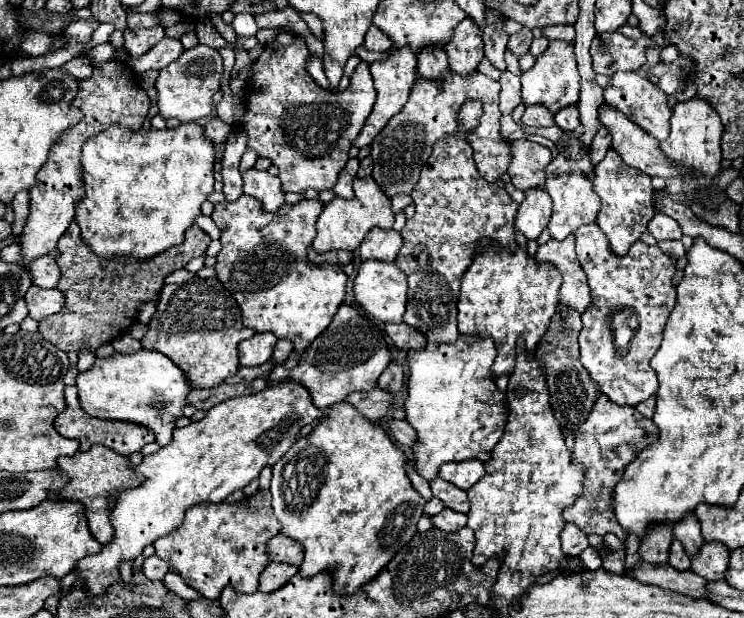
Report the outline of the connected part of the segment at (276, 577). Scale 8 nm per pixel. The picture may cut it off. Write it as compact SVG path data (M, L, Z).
M269 563L261 577L259 577L259 591L261 593L271 593L283 587L293 575L297 573L295 565L285 565L285 563Z

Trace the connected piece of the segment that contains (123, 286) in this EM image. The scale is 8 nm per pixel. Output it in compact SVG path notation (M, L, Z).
M73 223L55 247L59 253L55 261L61 269L57 289L63 291L65 305L57 315L51 315L39 323L39 333L65 353L79 353L81 349L95 353L101 345L109 345L121 333L127 333L137 319L137 307L151 301L157 303L165 277L185 267L193 257L205 255L209 241L209 235L193 225L187 229L183 245L171 247L171 251L165 251L159 259L149 259L147 263L135 263L135 259L99 259L83 247L79 227Z

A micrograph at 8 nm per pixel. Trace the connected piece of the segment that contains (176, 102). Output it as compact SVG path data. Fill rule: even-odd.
M207 45L185 49L179 59L175 59L173 63L169 63L165 69L159 71L159 77L155 81L159 115L165 121L177 117L181 123L199 121L207 117L213 109L213 95L219 91L221 73L223 73L223 61L217 49L211 49Z

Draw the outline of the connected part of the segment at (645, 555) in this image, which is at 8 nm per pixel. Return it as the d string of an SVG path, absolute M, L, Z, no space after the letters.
M659 527L659 531L649 535L649 539L643 539L643 543L639 547L641 561L651 563L651 565L665 565L667 557L669 557L671 541L673 541L673 529Z

